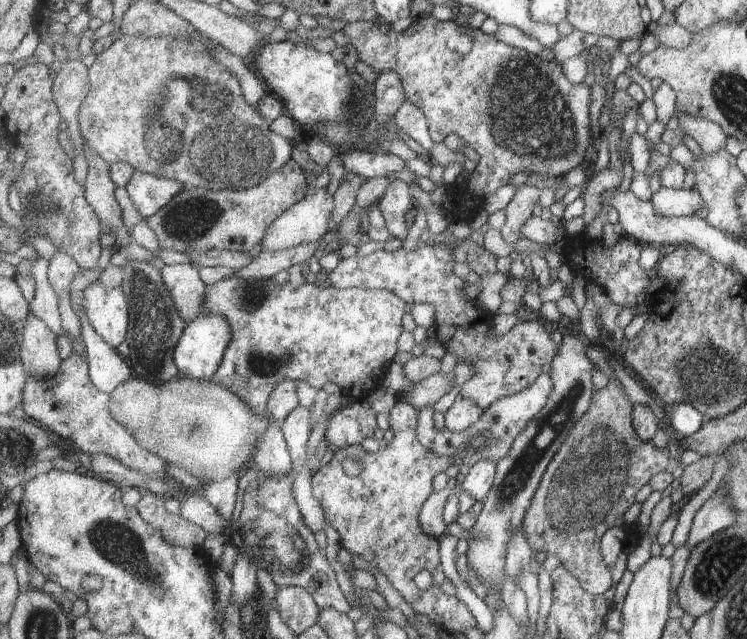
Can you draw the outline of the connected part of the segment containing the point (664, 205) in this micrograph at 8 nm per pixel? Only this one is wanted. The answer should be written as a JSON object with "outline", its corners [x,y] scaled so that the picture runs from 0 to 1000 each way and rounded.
{"outline":[[[885,293],[874,302],[871,316],[878,332],[892,340],[926,340],[936,326],[945,326],[937,300],[928,296]]]}

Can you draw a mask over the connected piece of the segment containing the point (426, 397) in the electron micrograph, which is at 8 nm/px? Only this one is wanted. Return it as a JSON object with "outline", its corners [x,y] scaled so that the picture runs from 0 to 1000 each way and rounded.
{"outline":[[[605,582],[597,587],[588,584],[576,588],[569,595],[561,596],[549,615],[545,615],[534,626],[552,632],[560,640],[566,637],[577,638],[578,632],[588,629],[598,613],[606,610],[606,604],[609,604],[606,595],[609,595],[609,585]]]}

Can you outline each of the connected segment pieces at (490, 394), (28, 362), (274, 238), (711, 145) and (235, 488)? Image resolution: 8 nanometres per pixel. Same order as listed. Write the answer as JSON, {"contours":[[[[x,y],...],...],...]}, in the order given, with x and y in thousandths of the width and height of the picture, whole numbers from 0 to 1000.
{"contours":[[[[588,380],[564,382],[556,394],[549,396],[544,396],[539,388],[525,396],[502,391],[487,402],[475,399],[456,405],[439,427],[439,443],[452,452],[518,452],[533,460],[544,474],[581,476],[585,529],[596,548],[609,552],[614,567],[635,570],[635,585],[620,601],[616,620],[635,626],[649,642],[661,629],[708,607],[726,585],[735,584],[748,541],[735,523],[740,510],[734,510],[726,498],[719,502],[697,502],[676,526],[660,526],[660,493],[641,469],[622,469],[620,451],[627,443],[620,441],[620,433],[609,432],[609,410],[602,385]]],[[[44,490],[35,504],[25,556],[37,588],[51,593],[74,588],[84,567],[79,557],[76,524]]],[[[431,294],[414,300],[414,304],[391,322],[384,332],[380,332],[355,365],[352,376],[353,388],[361,393],[375,393],[390,387],[400,385],[406,380],[428,377],[446,358],[446,333],[450,327],[447,305],[439,299],[439,294]]],[[[908,172],[906,177],[914,210],[925,213],[937,228],[938,238],[949,241],[971,232],[975,210],[965,196],[920,174]]],[[[312,740],[301,751],[289,756],[274,756],[266,764],[304,817],[312,808],[312,798],[315,798],[315,789],[317,789],[321,748],[323,740]]]]}

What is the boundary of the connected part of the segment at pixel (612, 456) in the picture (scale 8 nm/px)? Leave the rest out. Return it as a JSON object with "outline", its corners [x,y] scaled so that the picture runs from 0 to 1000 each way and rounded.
{"outline":[[[826,592],[818,595],[809,609],[798,612],[793,624],[788,642],[766,670],[766,678],[728,739],[723,764],[703,806],[699,829],[714,861],[744,870],[764,898],[775,905],[786,926],[803,931],[813,926],[822,912],[819,892],[809,878],[806,842],[819,826],[839,825],[834,808],[850,789],[850,773],[863,757],[869,757],[878,742],[898,736],[902,720],[896,714],[893,701],[884,703],[873,692],[865,693],[857,687],[847,664],[850,632],[842,626]]]}

